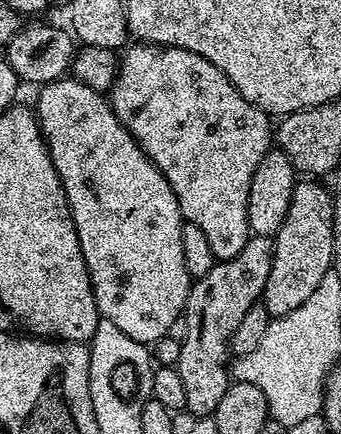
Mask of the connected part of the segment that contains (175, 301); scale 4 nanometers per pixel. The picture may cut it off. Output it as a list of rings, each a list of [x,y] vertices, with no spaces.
[[[73,79],[49,81],[48,84],[41,86],[37,93],[36,116],[38,126],[42,129],[42,137],[46,140],[46,149],[50,152],[50,158],[56,167],[56,175],[60,175],[60,183],[64,187],[64,195],[68,199],[70,218],[74,220],[76,235],[80,239],[80,251],[84,251],[84,263],[88,267],[90,286],[94,292],[96,307],[101,320],[116,323],[116,327],[120,327],[120,331],[124,331],[124,335],[136,339],[144,346],[153,346],[171,332],[170,328],[177,321],[179,324],[192,284],[192,278],[188,275],[188,267],[184,267],[184,247],[180,243],[180,231],[184,224],[184,218],[180,207],[176,203],[176,195],[172,191],[172,187],[165,175],[151,163],[144,155],[142,148],[136,143],[136,139],[132,139],[129,131],[116,119],[109,100],[103,94],[97,93],[92,87],[88,87],[84,83]]]

